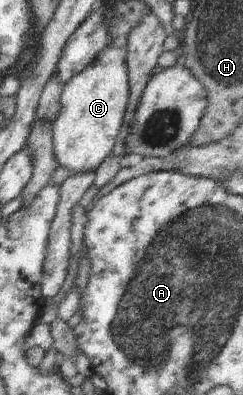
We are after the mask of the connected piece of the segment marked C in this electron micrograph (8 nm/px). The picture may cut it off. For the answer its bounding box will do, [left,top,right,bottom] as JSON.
[52,41,130,175]

